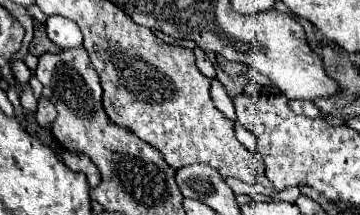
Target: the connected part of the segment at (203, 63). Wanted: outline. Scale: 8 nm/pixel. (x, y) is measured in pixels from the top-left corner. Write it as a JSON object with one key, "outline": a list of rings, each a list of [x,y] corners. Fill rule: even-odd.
{"outline":[[[196,47],[194,49],[194,53],[196,53],[196,65],[198,65],[198,69],[206,75],[206,77],[216,77],[216,73],[214,73],[214,65],[212,65],[212,61],[206,57],[206,53],[200,49],[200,47]]]}

